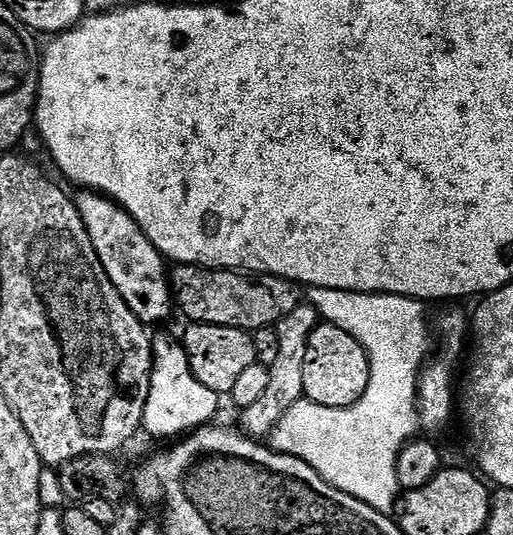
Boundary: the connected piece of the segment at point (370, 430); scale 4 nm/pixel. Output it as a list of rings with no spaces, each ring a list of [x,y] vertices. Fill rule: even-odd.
[[[325,287],[307,288],[306,299],[320,314],[323,322],[338,325],[338,329],[346,329],[346,333],[360,342],[368,355],[370,381],[364,396],[352,407],[313,406],[309,409],[303,402],[294,404],[280,416],[278,425],[270,436],[271,446],[281,455],[293,455],[295,459],[301,459],[342,493],[353,495],[382,515],[391,516],[397,510],[398,500],[402,495],[398,457],[404,452],[405,446],[417,438],[422,427],[418,388],[421,374],[433,354],[432,335],[434,339],[433,328],[432,331],[428,328],[428,319],[424,316],[425,304],[421,300],[407,299],[401,295],[364,295],[360,291]]]

